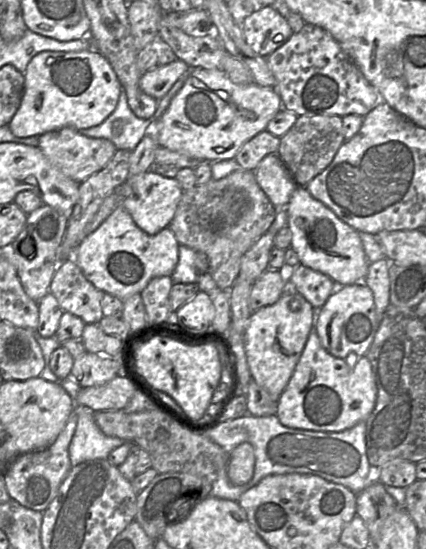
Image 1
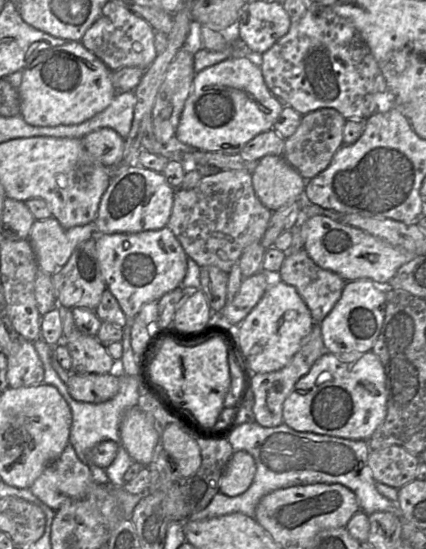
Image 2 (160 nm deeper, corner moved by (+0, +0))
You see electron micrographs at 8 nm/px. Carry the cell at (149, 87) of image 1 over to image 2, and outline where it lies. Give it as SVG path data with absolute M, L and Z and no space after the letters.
M69 41L53 48L42 50L34 60L22 70L22 80L18 88L20 114L32 126L55 127L76 125L92 118L106 109L117 94L112 83L113 71L95 54L84 47L81 41Z

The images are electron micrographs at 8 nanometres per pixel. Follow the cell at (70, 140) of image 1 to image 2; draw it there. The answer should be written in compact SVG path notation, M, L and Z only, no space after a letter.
M111 128L84 136L82 143L91 157L106 168L117 167L123 159L125 140Z

